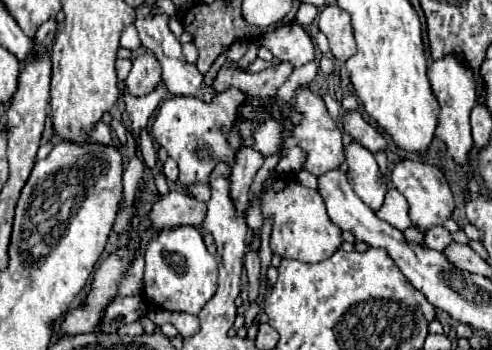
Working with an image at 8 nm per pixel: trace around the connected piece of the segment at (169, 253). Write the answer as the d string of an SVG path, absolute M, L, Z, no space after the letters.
M170 227L160 229L144 249L144 293L150 293L150 303L166 311L186 311L198 315L210 301L218 287L218 263L214 255L206 251L202 235L196 227Z

